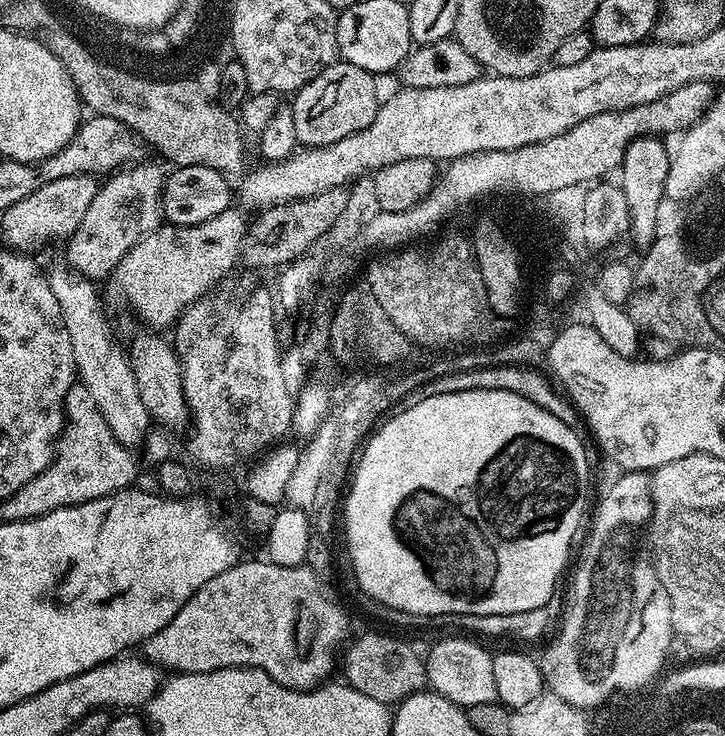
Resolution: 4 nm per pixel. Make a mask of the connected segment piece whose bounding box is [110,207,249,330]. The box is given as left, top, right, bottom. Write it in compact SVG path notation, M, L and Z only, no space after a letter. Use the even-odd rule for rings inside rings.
M235 207L222 210L214 218L197 224L170 224L156 228L146 234L118 262L110 277L110 284L116 287L116 292L145 320L147 327L152 330L171 329L179 320L180 315L192 305L195 300L207 296L225 279L224 276L232 267L237 267L240 259L240 247L244 235L248 232L249 221L244 220L243 211L236 212Z

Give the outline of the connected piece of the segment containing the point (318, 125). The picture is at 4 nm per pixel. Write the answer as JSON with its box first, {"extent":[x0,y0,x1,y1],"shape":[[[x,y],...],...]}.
{"extent":[291,60,382,147],"shape":[[[337,60],[328,64],[291,99],[297,143],[303,147],[328,147],[370,126],[382,103],[376,80],[375,73],[362,70],[353,63]]]}

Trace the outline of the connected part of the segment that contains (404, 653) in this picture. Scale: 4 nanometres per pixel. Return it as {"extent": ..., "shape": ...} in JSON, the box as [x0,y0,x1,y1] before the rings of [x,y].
{"extent":[342,632,428,706],"shape":[[[364,632],[350,644],[343,649],[342,668],[344,664],[343,679],[354,690],[370,694],[370,698],[378,698],[378,702],[383,704],[395,706],[428,684],[425,661],[421,654],[419,656],[398,637],[387,636],[384,632]]]}

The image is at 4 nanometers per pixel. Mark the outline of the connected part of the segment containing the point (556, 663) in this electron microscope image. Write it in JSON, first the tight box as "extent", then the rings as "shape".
{"extent":[539,472,674,710],"shape":[[[624,472],[604,492],[589,534],[582,540],[584,549],[572,576],[572,585],[563,601],[556,641],[539,661],[547,691],[581,710],[599,709],[617,694],[636,692],[661,675],[668,647],[674,641],[670,598],[658,578],[652,557],[640,549],[640,531],[652,522],[652,481],[646,472]]]}

